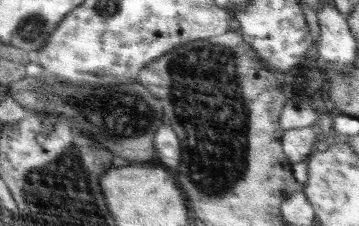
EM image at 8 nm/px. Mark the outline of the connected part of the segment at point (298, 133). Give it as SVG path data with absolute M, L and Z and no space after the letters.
M311 127L287 129L281 141L285 156L297 164L304 162L315 151L315 144L320 137L311 130Z

